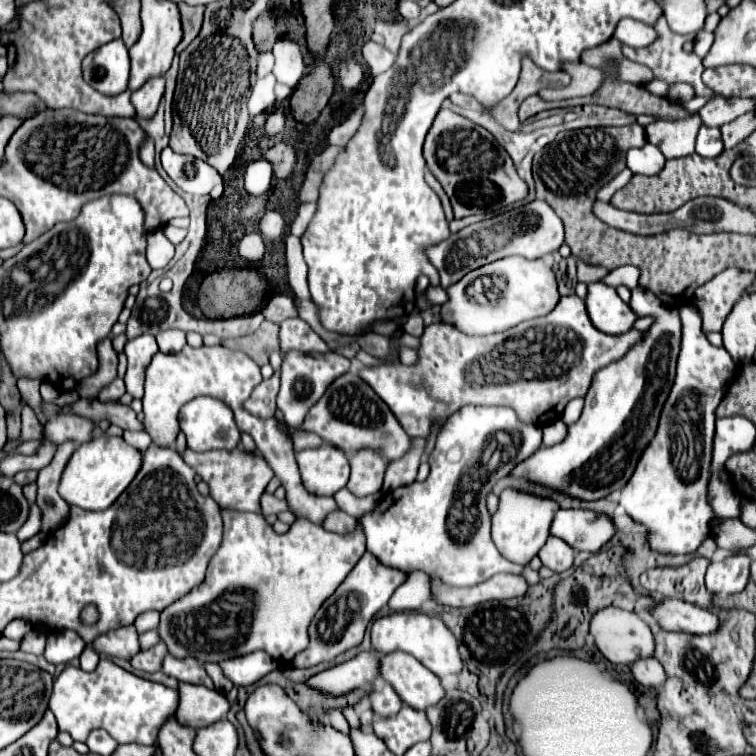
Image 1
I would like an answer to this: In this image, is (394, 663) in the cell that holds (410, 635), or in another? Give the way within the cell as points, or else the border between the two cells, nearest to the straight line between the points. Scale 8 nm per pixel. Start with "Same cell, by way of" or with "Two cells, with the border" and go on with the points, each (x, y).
Two cells, with the border (380, 656), (406, 653), (424, 664), (428, 670), (431, 670), (443, 681)

